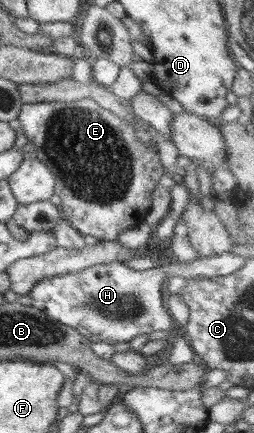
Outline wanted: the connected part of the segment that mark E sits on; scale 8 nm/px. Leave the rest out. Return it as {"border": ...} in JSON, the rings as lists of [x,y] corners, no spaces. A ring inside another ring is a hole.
{"border":[[[92,98],[71,102],[23,103],[18,118],[25,136],[37,146],[37,160],[45,164],[55,177],[54,193],[60,196],[58,206],[65,219],[84,237],[115,241],[125,230],[145,221],[151,208],[151,192],[165,173],[158,152],[135,136],[129,121],[113,114]]]}

